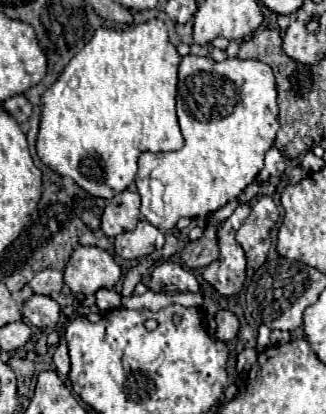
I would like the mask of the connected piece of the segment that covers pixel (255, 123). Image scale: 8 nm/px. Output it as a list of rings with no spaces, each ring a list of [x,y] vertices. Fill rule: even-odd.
[[[192,54],[184,56],[178,68],[176,96],[176,112],[184,136],[184,146],[178,152],[144,152],[140,156],[136,188],[142,198],[142,216],[152,226],[166,232],[174,228],[182,216],[204,218],[234,200],[262,170],[264,154],[274,144],[280,124],[278,114],[272,112],[268,104],[278,104],[276,96],[278,92],[274,72],[260,60],[228,58],[224,62],[214,62],[212,58],[200,58]]]

